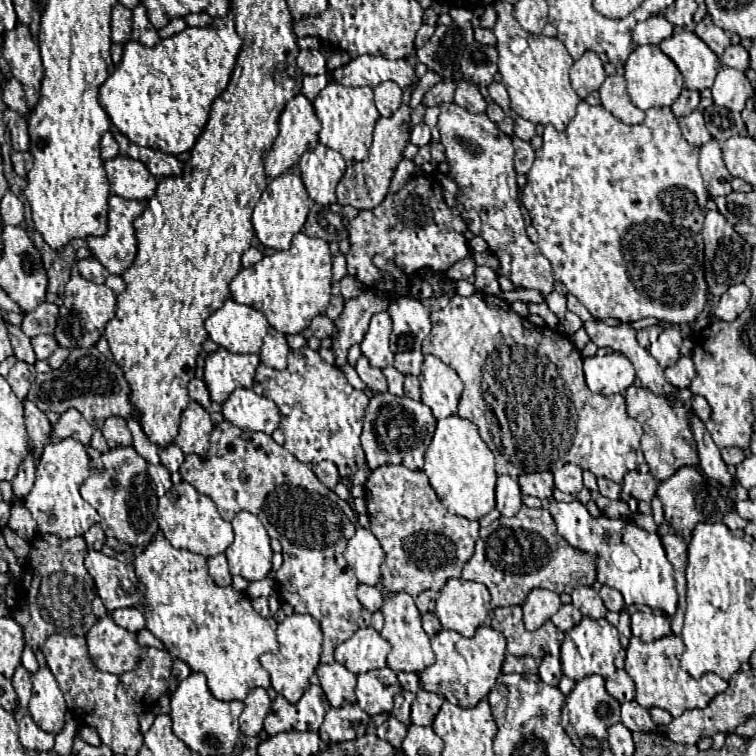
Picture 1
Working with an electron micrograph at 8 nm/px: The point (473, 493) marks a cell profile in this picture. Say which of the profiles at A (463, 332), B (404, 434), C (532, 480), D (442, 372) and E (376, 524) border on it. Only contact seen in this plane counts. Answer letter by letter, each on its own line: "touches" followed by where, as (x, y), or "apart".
A: touches (481, 439)
B: touches (426, 449)
C: apart
D: touches (447, 416)
E: touches (441, 501)

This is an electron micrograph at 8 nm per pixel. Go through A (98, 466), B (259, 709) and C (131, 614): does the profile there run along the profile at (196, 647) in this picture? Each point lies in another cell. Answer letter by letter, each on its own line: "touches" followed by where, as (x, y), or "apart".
A: touches (150, 541)
B: touches (251, 689)
C: touches (143, 616)

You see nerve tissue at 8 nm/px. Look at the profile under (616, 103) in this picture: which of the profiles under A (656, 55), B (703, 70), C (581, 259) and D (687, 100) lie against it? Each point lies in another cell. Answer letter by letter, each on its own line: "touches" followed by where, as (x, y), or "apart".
A: touches (629, 96)
B: apart
C: touches (620, 119)
D: apart

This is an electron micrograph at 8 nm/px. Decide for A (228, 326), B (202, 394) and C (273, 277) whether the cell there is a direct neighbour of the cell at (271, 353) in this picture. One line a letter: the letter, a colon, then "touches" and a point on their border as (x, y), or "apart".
A: touches (262, 339)
B: apart
C: touches (277, 331)

